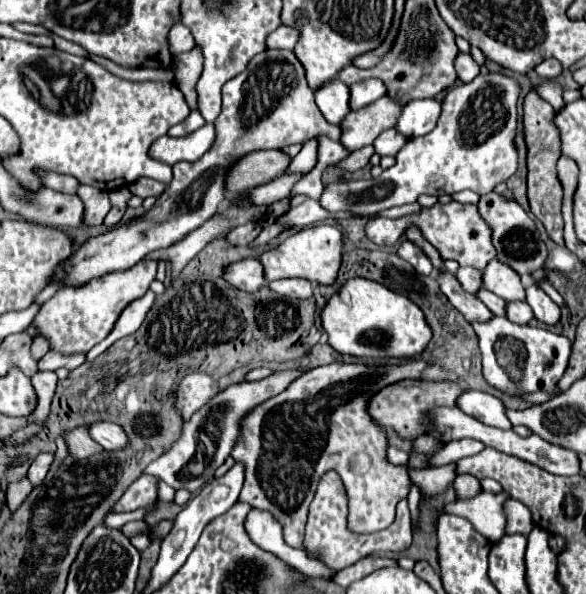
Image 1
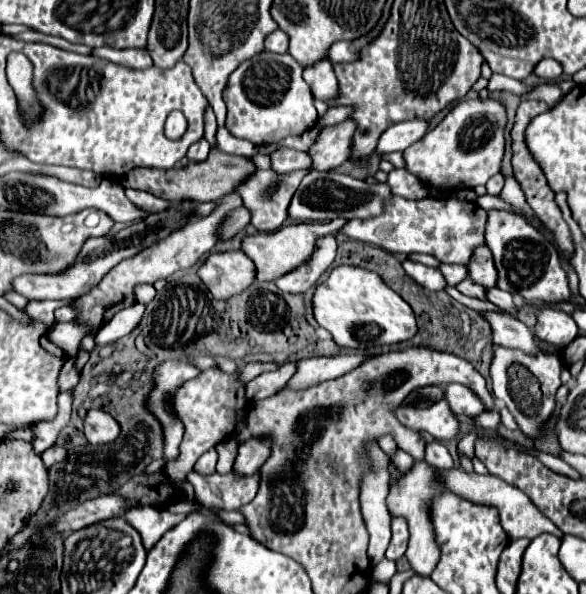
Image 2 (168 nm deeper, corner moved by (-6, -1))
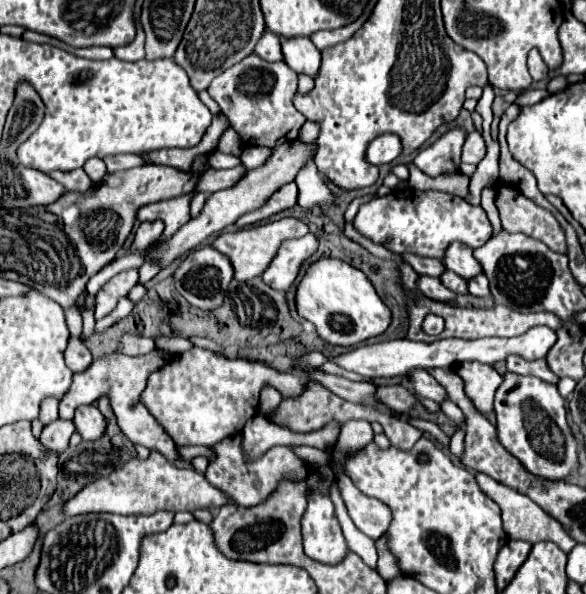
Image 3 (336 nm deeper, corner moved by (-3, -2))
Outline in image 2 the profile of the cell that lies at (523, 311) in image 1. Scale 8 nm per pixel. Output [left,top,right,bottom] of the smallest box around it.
[487,287,515,311]

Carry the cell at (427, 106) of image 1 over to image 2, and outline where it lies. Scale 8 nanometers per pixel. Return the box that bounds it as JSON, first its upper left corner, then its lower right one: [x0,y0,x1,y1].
[377,119,429,153]

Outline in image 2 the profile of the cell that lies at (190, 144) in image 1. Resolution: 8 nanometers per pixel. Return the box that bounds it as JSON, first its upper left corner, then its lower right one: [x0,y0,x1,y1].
[217,127,257,157]

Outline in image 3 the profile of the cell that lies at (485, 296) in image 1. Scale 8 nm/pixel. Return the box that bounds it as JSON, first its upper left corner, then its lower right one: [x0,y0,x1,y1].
[440,270,468,294]

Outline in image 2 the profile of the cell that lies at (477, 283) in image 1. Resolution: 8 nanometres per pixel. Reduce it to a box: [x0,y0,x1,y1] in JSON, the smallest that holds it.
[439,263,467,285]

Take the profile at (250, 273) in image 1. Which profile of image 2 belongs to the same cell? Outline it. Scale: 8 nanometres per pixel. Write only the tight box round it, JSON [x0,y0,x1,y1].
[197,251,255,301]

